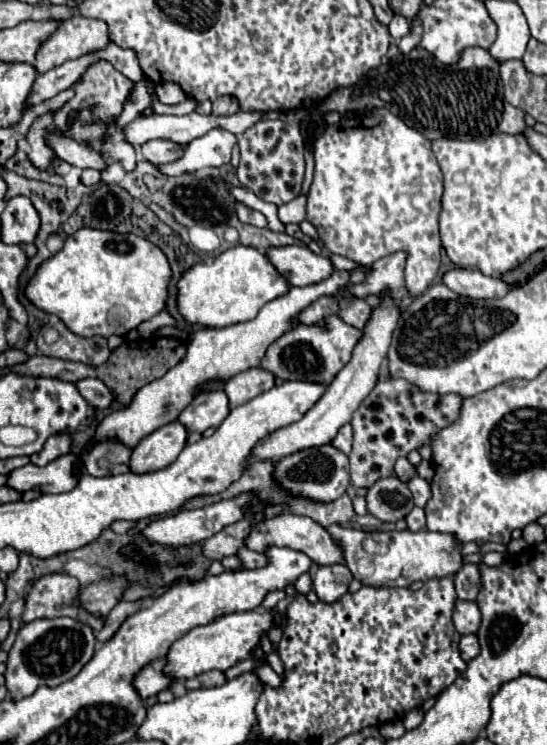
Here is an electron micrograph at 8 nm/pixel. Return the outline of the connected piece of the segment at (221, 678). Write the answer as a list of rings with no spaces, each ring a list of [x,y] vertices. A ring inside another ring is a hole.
[[[210,670],[204,674],[198,674],[194,678],[186,680],[186,690],[196,690],[196,688],[212,688],[212,686],[222,686],[226,682],[224,672],[220,670]]]

